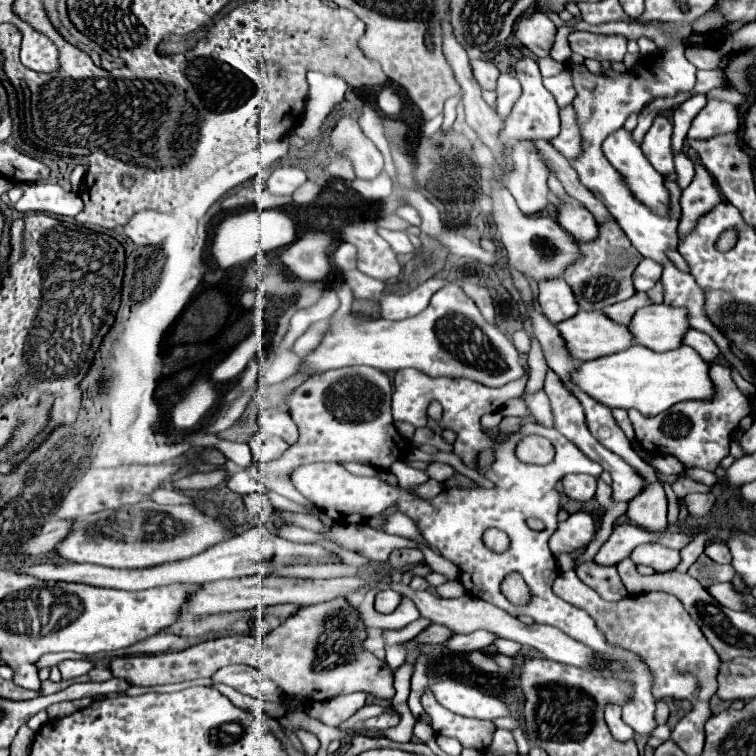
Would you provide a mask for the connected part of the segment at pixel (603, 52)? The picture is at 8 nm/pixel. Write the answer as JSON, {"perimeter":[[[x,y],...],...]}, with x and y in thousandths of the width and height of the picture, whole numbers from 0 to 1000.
{"perimeter":[[[761,42],[761,58],[755,58],[755,66],[771,77],[784,77],[792,82],[821,82],[829,69],[829,53],[827,48]]]}

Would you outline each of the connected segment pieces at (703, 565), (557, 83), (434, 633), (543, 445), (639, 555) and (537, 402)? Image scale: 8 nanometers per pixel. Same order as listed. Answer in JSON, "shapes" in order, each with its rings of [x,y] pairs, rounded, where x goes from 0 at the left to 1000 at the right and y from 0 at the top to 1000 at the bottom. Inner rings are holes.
{"shapes":[[[[933,733],[925,735],[925,741],[911,751],[911,762],[925,767],[930,778],[938,778],[948,770],[967,770],[972,765],[967,746],[948,746],[938,741]]],[[[745,90],[745,93],[742,93],[737,101],[731,101],[731,103],[721,103],[718,111],[721,111],[721,116],[726,116],[726,122],[731,122],[739,143],[747,143],[747,140],[758,138],[763,122],[761,122],[758,101],[755,101],[755,93],[753,93],[753,90]]],[[[570,825],[549,847],[552,847],[552,852],[589,852],[597,841],[599,841],[599,833],[583,828],[583,825]]],[[[697,577],[687,585],[684,590],[684,603],[694,611],[705,611],[705,614],[726,614],[731,611],[734,603],[734,593],[724,579],[716,577]]],[[[848,720],[837,728],[835,741],[840,746],[856,746],[869,757],[885,757],[898,749],[901,733],[898,728],[888,728],[877,720]]],[[[716,516],[705,524],[697,524],[694,526],[694,534],[697,540],[702,542],[702,548],[708,550],[708,556],[721,563],[721,566],[731,566],[731,545],[729,545],[729,534],[726,534],[726,526],[724,521]]]]}

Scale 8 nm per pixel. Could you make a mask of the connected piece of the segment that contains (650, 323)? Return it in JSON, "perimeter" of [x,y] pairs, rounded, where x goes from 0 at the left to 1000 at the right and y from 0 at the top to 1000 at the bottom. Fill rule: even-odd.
{"perimeter":[[[864,402],[848,407],[832,429],[837,452],[869,466],[893,463],[903,455],[906,439],[914,434],[909,407],[890,407],[882,402]]]}

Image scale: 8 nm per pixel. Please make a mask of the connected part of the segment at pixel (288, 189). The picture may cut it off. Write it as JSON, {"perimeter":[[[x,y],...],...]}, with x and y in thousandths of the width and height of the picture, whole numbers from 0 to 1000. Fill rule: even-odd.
{"perimeter":[[[369,220],[353,238],[353,249],[358,251],[358,257],[366,259],[382,259],[388,257],[398,243],[406,241],[406,230],[401,222],[396,220]]]}

